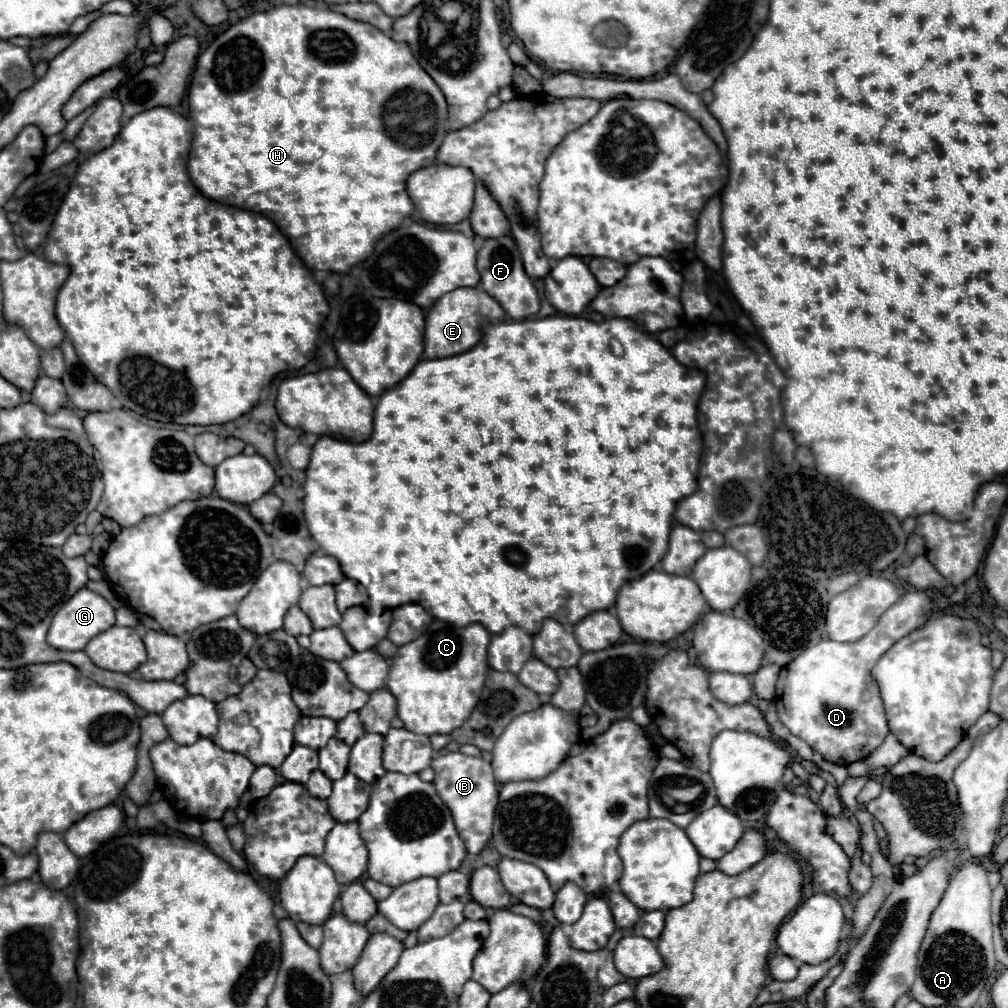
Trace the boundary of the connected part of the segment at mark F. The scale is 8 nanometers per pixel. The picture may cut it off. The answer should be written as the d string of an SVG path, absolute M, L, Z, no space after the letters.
M502 235L500 239L484 239L484 245L480 247L476 261L480 271L480 287L502 305L508 317L526 319L538 313L540 299L536 293L536 287L532 285L530 277L524 273L520 251L516 247L516 241L510 235Z

